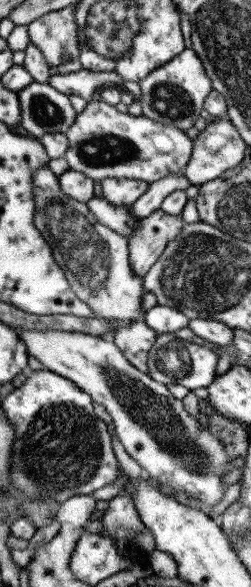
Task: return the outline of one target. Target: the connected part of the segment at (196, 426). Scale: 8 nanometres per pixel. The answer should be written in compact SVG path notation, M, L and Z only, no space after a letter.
M16 329L16 333L26 343L29 355L36 357L46 370L60 374L79 386L86 394L92 397L93 402L102 404L106 412L112 417L116 437L124 446L126 452L143 468L143 473L155 478L160 484L166 484L174 490L186 492L190 498L196 498L204 504L203 509L216 506L224 498L222 478L234 467L230 455L226 453L224 444L213 432L208 423L200 425L200 417L190 415L184 409L184 403L176 399L166 384L156 382L148 373L138 370L122 354L122 350L114 342L106 341L99 336L92 336L84 332L66 332L64 330L24 330Z

